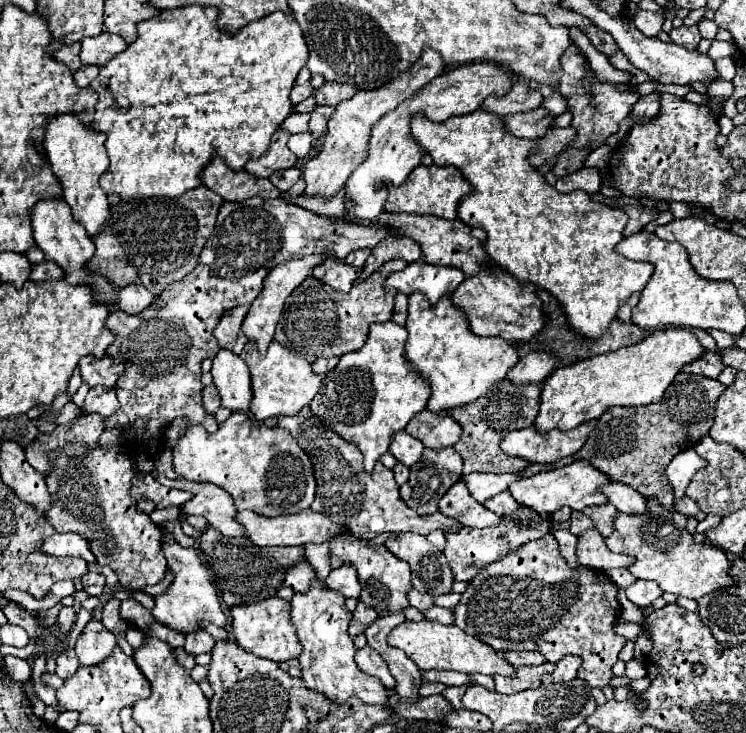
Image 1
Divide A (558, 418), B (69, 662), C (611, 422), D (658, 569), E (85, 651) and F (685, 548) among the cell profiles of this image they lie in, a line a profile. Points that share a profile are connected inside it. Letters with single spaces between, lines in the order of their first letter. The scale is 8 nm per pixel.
A
B
C
D F
E

